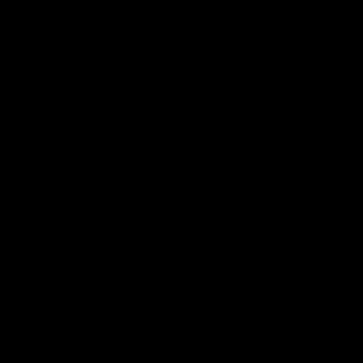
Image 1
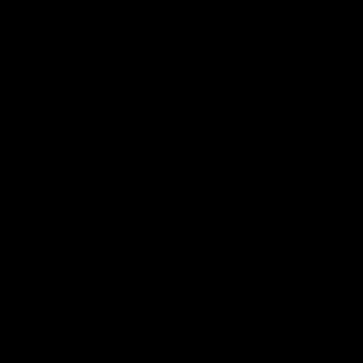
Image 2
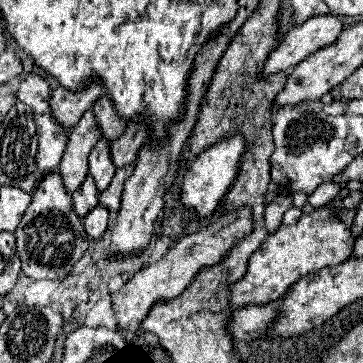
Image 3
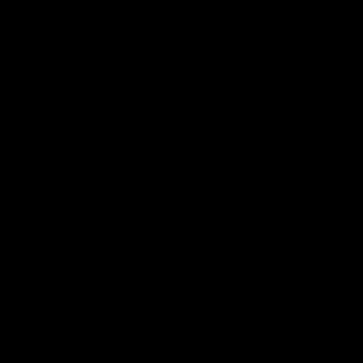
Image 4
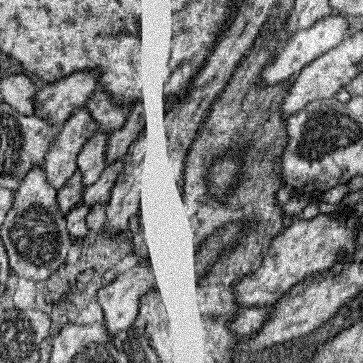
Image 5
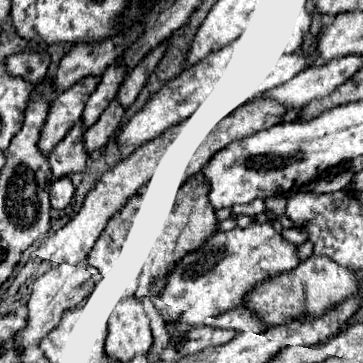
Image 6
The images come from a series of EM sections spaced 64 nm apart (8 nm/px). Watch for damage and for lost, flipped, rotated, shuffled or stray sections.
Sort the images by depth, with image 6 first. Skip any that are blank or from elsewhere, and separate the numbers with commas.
6, 5, 3

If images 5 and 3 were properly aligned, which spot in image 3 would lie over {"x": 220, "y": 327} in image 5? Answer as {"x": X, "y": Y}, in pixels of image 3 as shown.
{"x": 204, "y": 329}

